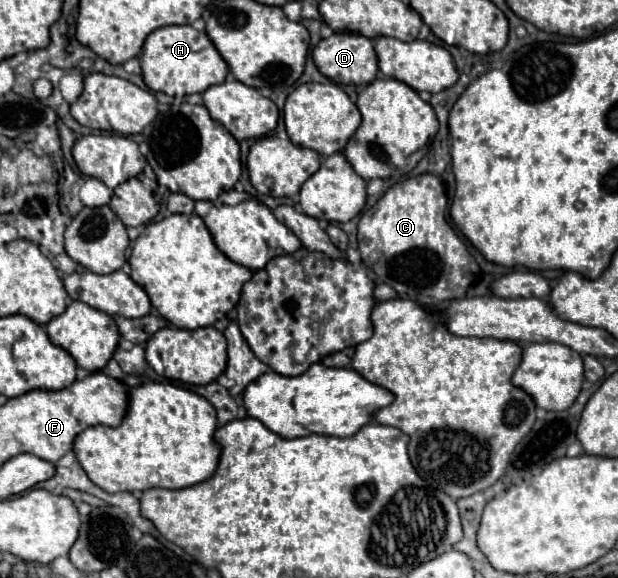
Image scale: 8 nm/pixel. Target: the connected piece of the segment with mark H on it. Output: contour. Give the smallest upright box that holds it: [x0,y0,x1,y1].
[138,25,228,97]

